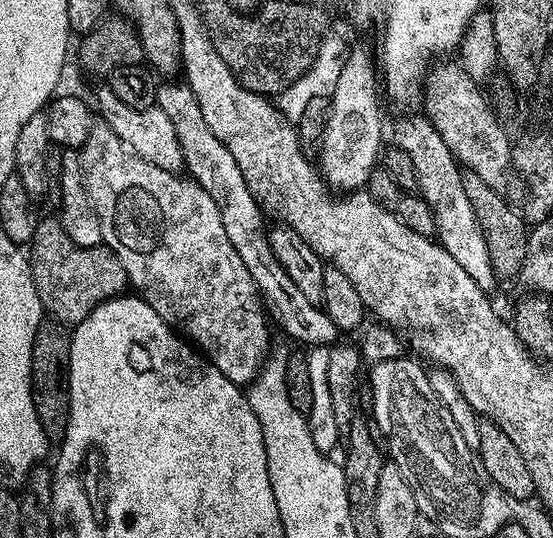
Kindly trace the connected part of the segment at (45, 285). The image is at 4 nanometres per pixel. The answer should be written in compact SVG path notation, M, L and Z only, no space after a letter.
M54 216L40 218L36 222L33 239L27 245L27 254L30 270L33 273L34 287L37 288L37 295L42 301L44 312L59 321L60 324L69 327L74 327L82 322L85 315L89 315L89 311L93 311L93 307L97 307L101 302L120 296L129 285L125 267L121 267L113 250L104 244L97 247L77 247L65 235L63 225Z

